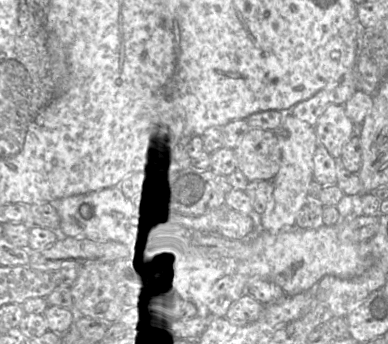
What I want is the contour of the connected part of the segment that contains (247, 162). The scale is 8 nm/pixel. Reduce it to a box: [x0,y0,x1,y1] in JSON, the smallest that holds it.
[234,128,281,182]

